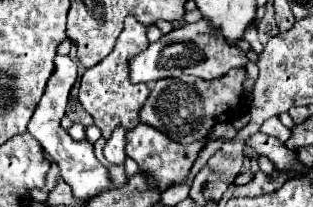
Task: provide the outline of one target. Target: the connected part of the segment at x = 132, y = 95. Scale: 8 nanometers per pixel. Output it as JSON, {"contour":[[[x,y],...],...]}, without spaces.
{"contour":[[[126,17],[124,31],[120,33],[120,37],[116,41],[114,51],[104,61],[100,61],[96,67],[86,69],[86,73],[82,75],[78,99],[80,99],[82,107],[92,115],[94,123],[100,127],[104,139],[108,139],[118,125],[122,125],[126,131],[130,131],[140,123],[138,113],[140,113],[140,107],[146,101],[150,91],[144,83],[140,83],[140,85],[130,83],[130,79],[128,79],[128,59],[132,55],[138,55],[146,47],[148,47],[146,27],[140,25],[134,17]]]}

